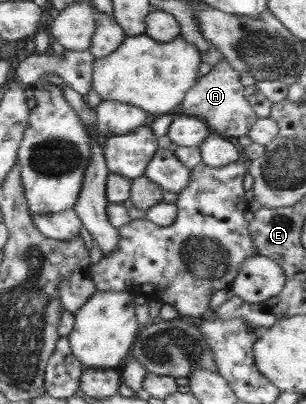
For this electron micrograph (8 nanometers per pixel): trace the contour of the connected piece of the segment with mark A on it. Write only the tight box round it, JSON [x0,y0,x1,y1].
[179,61,258,138]

